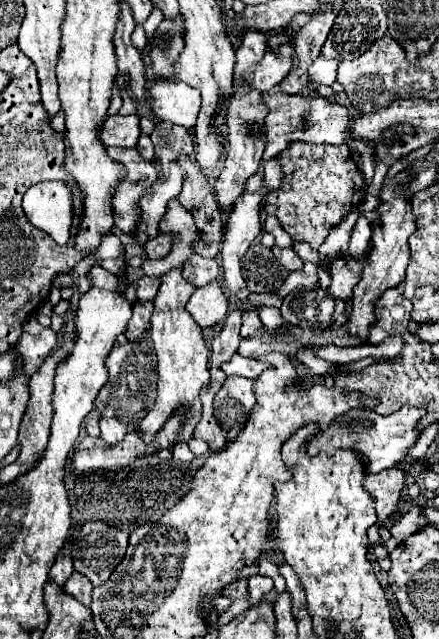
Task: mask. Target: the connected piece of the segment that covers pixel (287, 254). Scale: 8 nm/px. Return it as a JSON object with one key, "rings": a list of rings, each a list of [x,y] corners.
{"rings":[[[273,245],[273,247],[271,247],[271,251],[273,251],[273,255],[277,257],[277,261],[279,261],[287,271],[297,271],[297,269],[301,269],[301,267],[303,267],[303,261],[299,259],[299,255],[297,255],[291,247],[281,249],[281,247]]]}

